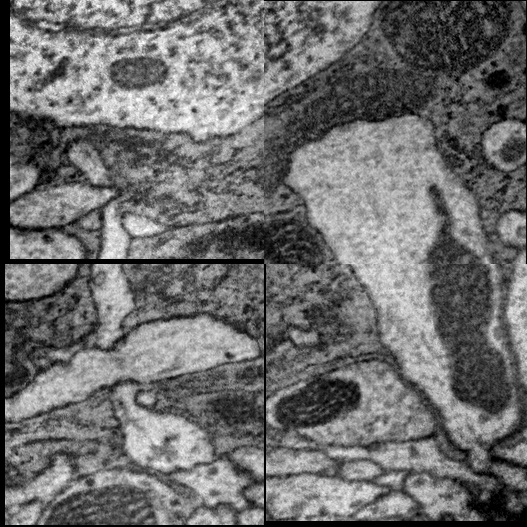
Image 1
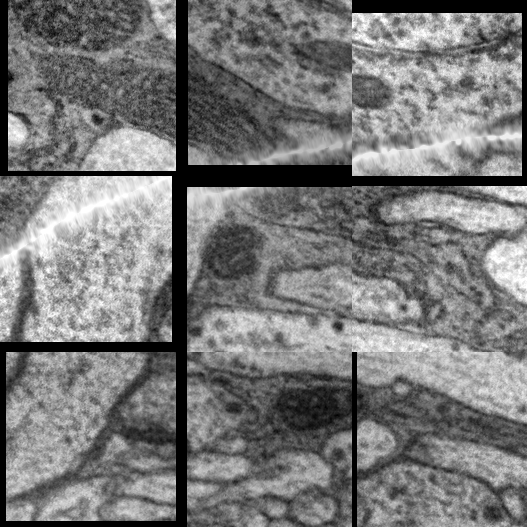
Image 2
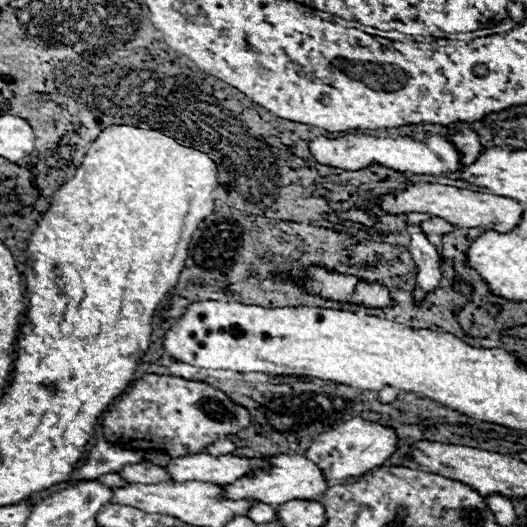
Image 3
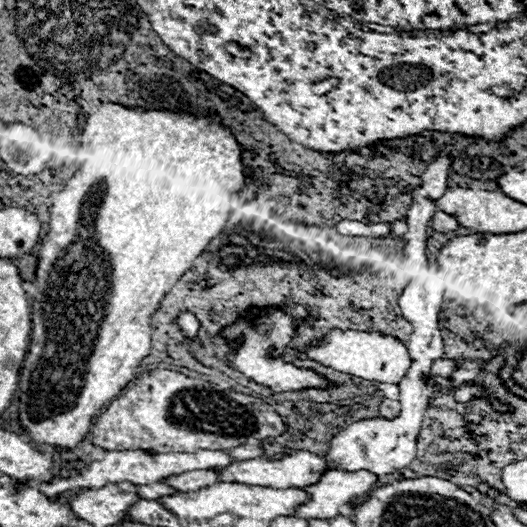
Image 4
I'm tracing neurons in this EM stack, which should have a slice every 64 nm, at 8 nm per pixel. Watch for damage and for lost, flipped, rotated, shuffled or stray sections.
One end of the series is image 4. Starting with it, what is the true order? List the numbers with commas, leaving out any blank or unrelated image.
4, 1, 3, 2

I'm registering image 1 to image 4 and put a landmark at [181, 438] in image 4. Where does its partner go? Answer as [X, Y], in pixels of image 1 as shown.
[352, 429]

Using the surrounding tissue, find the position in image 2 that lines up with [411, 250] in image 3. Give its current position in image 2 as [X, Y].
[419, 258]

